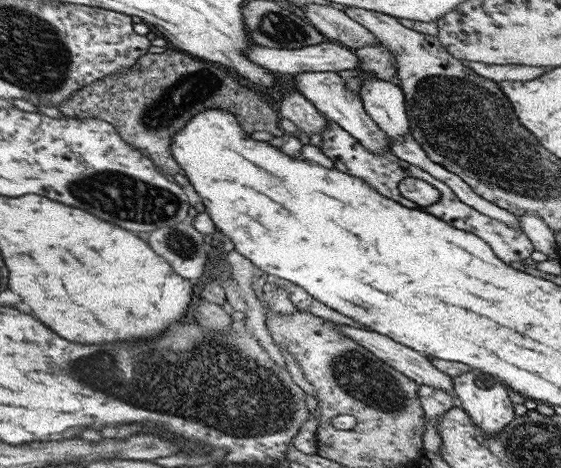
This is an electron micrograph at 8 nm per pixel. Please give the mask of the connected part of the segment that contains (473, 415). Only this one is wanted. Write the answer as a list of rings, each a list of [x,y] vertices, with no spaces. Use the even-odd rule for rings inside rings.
[[[471,369],[459,377],[453,377],[453,389],[461,400],[461,409],[469,415],[471,421],[485,433],[485,435],[499,435],[515,417],[513,402],[507,394],[507,387],[499,379],[483,373],[477,369]]]

